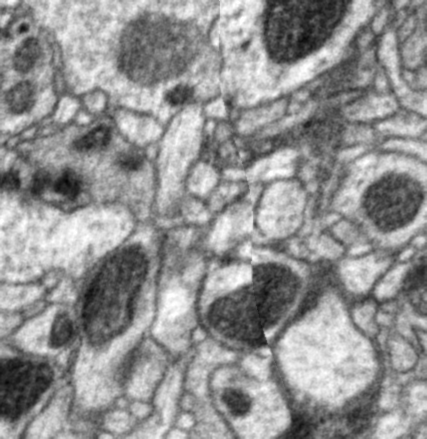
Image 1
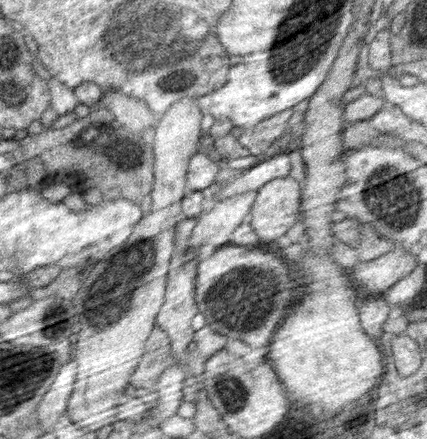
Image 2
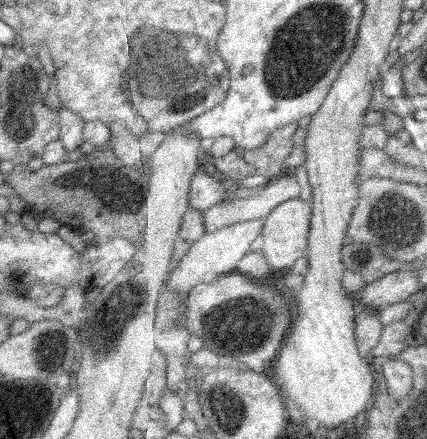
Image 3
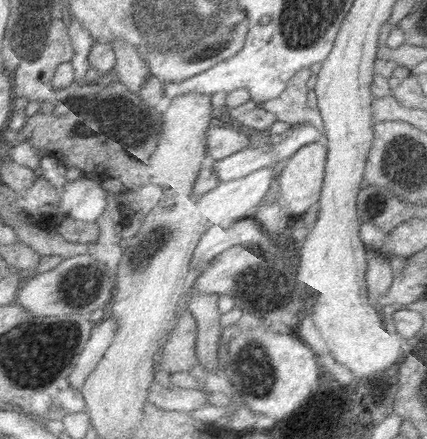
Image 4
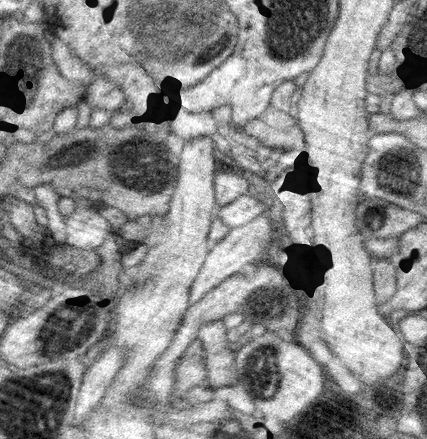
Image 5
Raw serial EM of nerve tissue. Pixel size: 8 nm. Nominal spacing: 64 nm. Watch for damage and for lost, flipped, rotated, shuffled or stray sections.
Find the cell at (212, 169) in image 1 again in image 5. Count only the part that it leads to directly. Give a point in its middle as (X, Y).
(229, 187)

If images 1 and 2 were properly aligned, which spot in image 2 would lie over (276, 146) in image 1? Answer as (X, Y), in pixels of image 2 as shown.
(275, 152)

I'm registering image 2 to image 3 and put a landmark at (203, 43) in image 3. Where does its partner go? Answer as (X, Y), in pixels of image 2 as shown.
(203, 21)

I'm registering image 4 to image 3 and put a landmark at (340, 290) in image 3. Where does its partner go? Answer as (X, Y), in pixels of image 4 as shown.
(351, 242)

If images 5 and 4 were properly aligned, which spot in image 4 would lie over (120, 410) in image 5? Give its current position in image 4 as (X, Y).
(117, 377)

